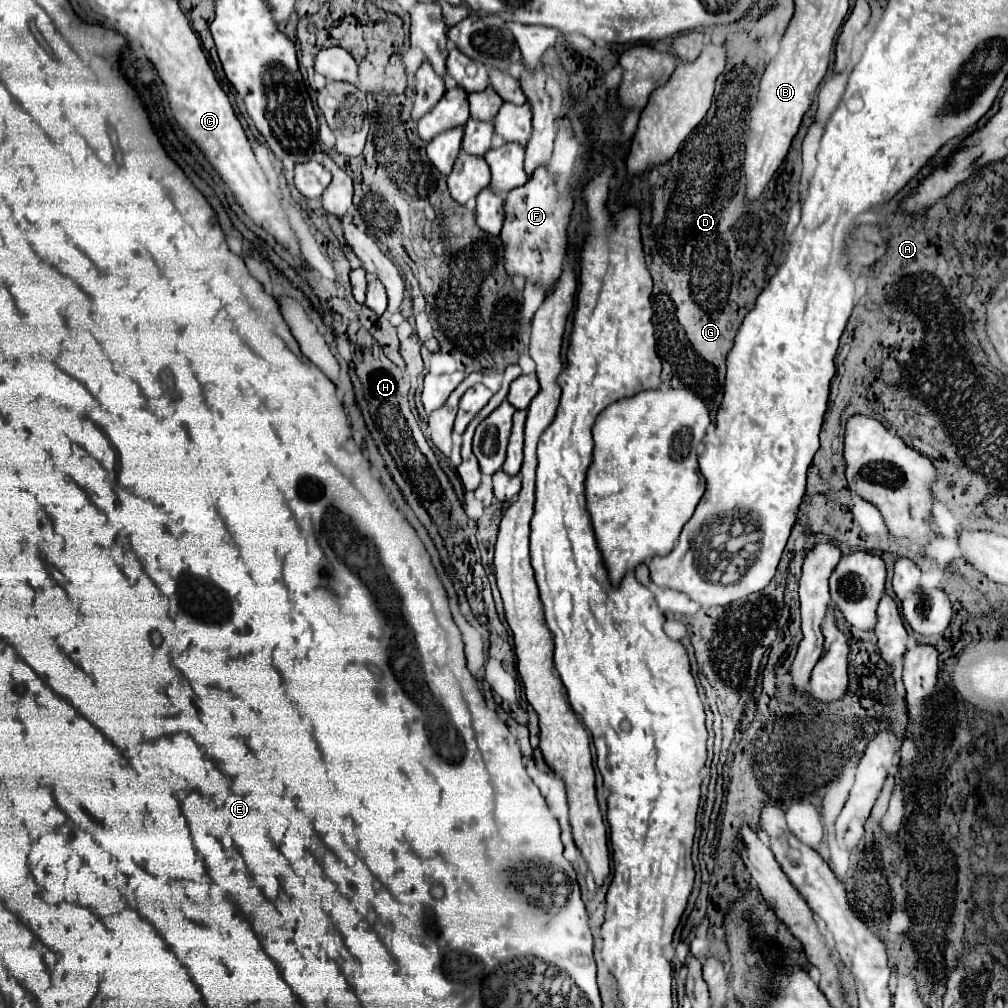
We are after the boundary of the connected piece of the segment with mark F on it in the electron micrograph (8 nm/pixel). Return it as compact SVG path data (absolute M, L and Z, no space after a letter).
M539 167L531 181L505 197L505 221L501 229L503 259L509 277L523 277L529 285L541 285L545 295L551 295L555 281L563 269L565 245L567 245L567 223L571 215L571 195L557 191L555 179L547 173L547 167Z

